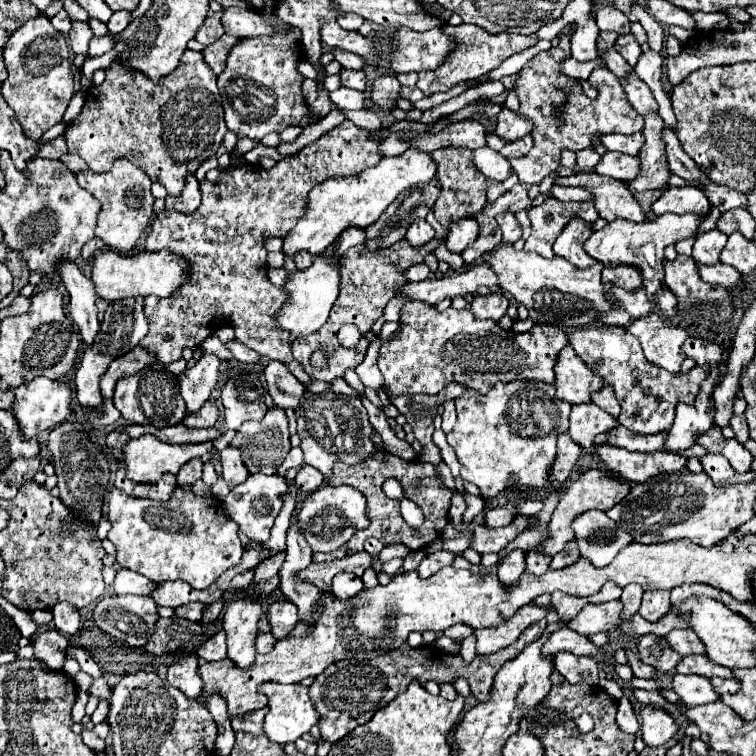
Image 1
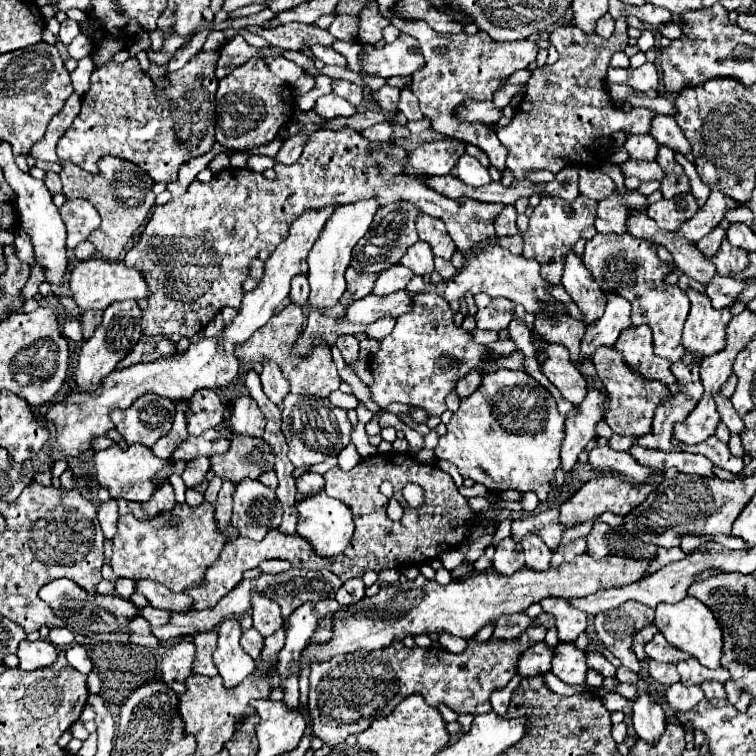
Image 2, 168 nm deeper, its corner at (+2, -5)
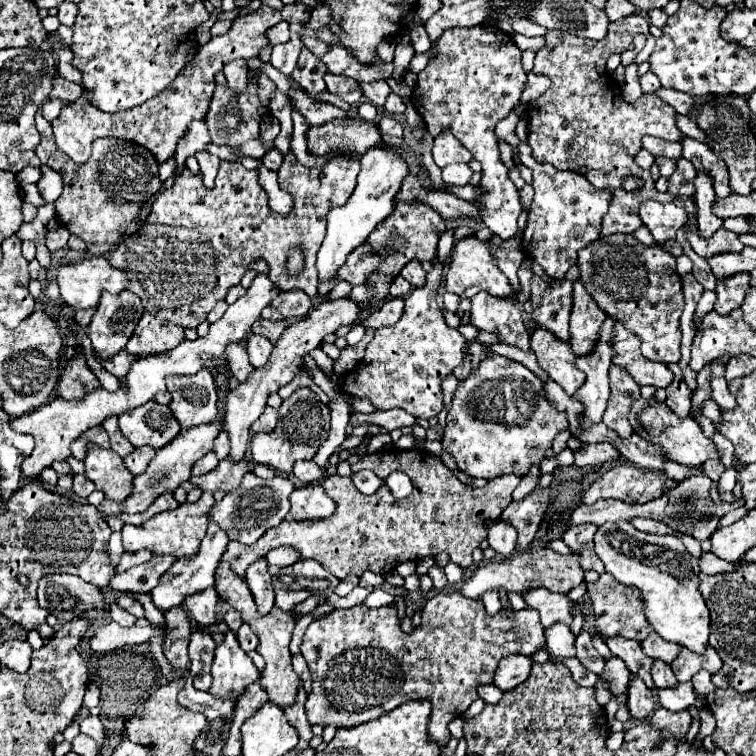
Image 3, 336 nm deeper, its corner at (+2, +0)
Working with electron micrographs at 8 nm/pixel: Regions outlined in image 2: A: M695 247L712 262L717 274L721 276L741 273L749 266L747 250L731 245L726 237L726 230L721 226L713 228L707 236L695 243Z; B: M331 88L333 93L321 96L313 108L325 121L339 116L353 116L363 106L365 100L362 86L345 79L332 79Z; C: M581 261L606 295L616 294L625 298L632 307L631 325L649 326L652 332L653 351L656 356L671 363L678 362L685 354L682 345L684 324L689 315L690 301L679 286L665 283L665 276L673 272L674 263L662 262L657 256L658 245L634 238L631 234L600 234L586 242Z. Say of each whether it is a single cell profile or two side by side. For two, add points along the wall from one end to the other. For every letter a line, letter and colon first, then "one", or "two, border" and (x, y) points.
A: two, border (725, 237), (720, 241), (718, 250), (708, 258)
B: two, border (333, 93), (350, 101), (358, 108)
C: one

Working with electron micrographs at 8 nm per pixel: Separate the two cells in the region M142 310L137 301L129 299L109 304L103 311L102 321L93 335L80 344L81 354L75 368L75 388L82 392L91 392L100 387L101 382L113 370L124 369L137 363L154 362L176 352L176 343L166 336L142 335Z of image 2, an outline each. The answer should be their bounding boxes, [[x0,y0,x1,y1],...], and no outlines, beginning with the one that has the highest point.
[[75,299,142,392],[116,335,176,369]]

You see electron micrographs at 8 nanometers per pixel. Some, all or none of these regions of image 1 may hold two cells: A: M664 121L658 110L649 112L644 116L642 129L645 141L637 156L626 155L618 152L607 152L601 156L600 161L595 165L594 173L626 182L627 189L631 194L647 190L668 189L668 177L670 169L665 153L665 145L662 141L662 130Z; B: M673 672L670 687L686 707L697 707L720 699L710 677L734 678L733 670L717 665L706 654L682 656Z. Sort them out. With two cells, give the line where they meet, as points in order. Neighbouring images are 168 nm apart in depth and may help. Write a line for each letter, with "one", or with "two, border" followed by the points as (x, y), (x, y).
A: two, border (637, 156), (639, 165), (637, 175), (632, 181), (626, 182)
B: two, border (674, 673), (699, 674), (709, 679)

